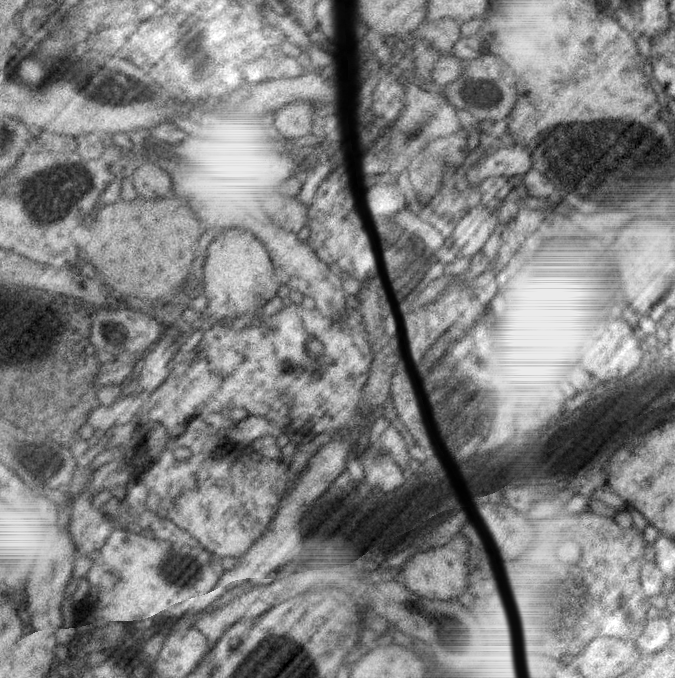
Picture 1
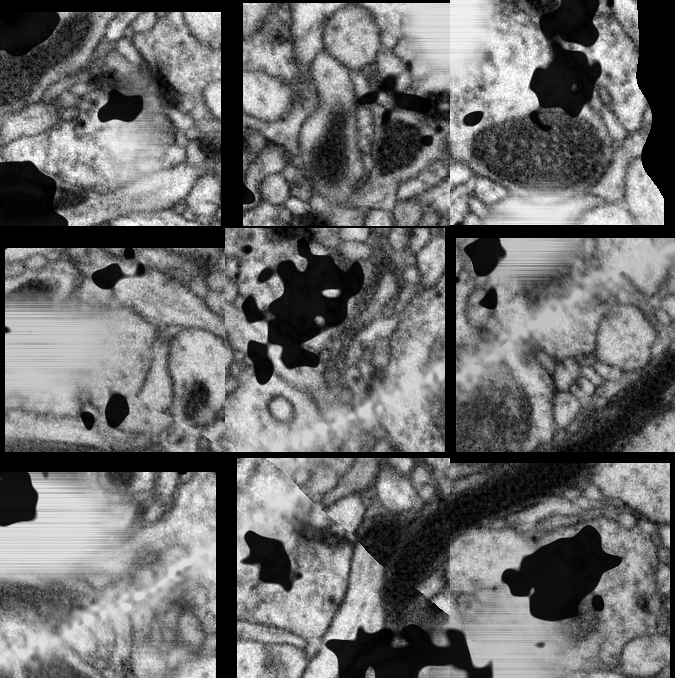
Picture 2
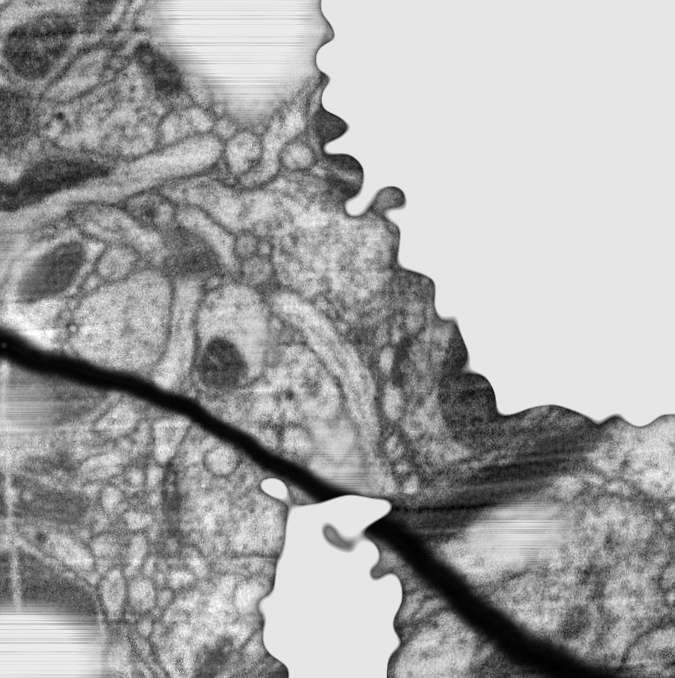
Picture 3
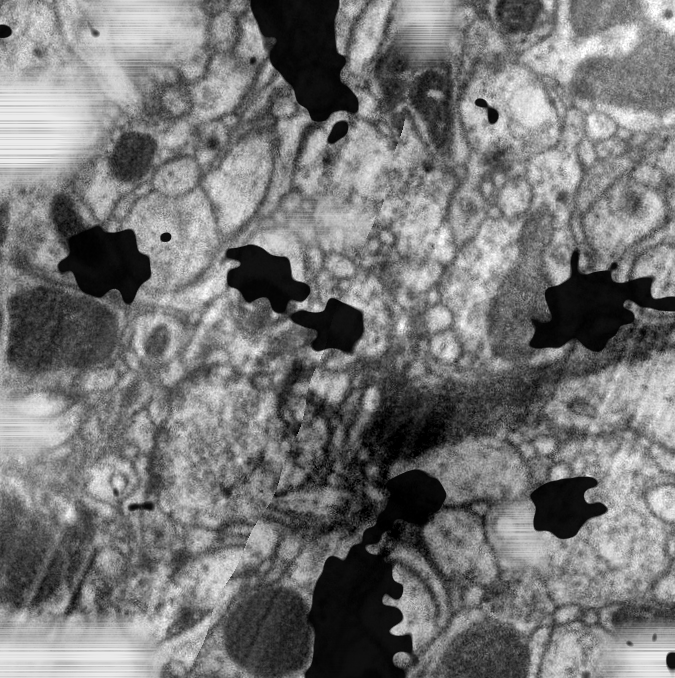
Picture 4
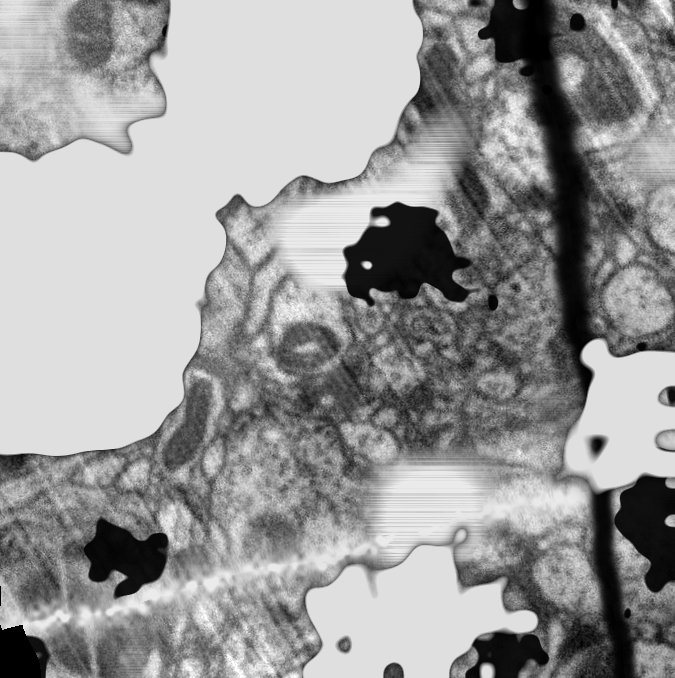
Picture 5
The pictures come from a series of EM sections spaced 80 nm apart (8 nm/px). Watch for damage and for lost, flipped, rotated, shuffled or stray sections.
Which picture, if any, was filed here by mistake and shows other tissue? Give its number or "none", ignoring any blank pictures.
none

